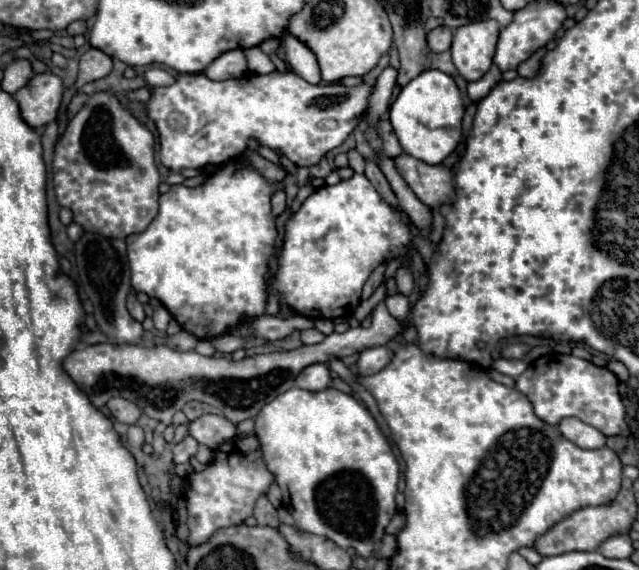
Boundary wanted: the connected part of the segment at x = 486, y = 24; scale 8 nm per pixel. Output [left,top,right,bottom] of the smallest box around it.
[452,20,498,80]

